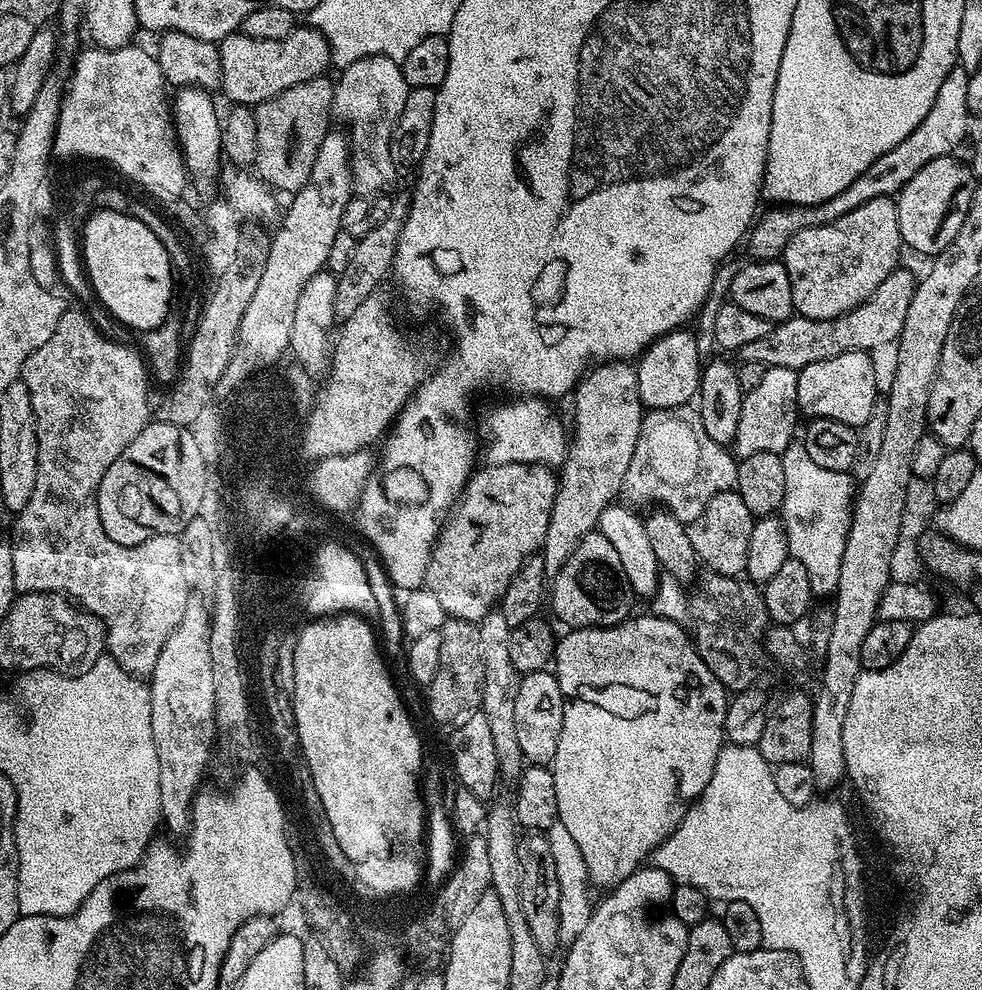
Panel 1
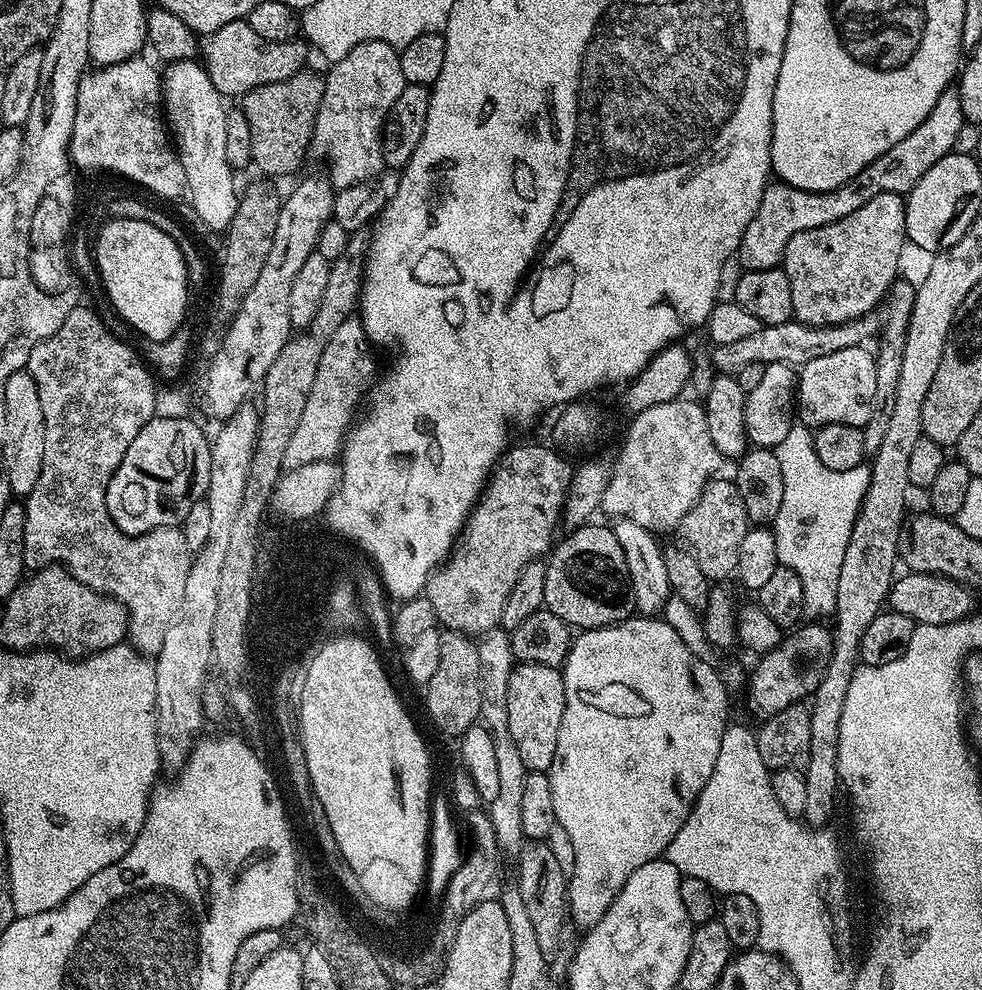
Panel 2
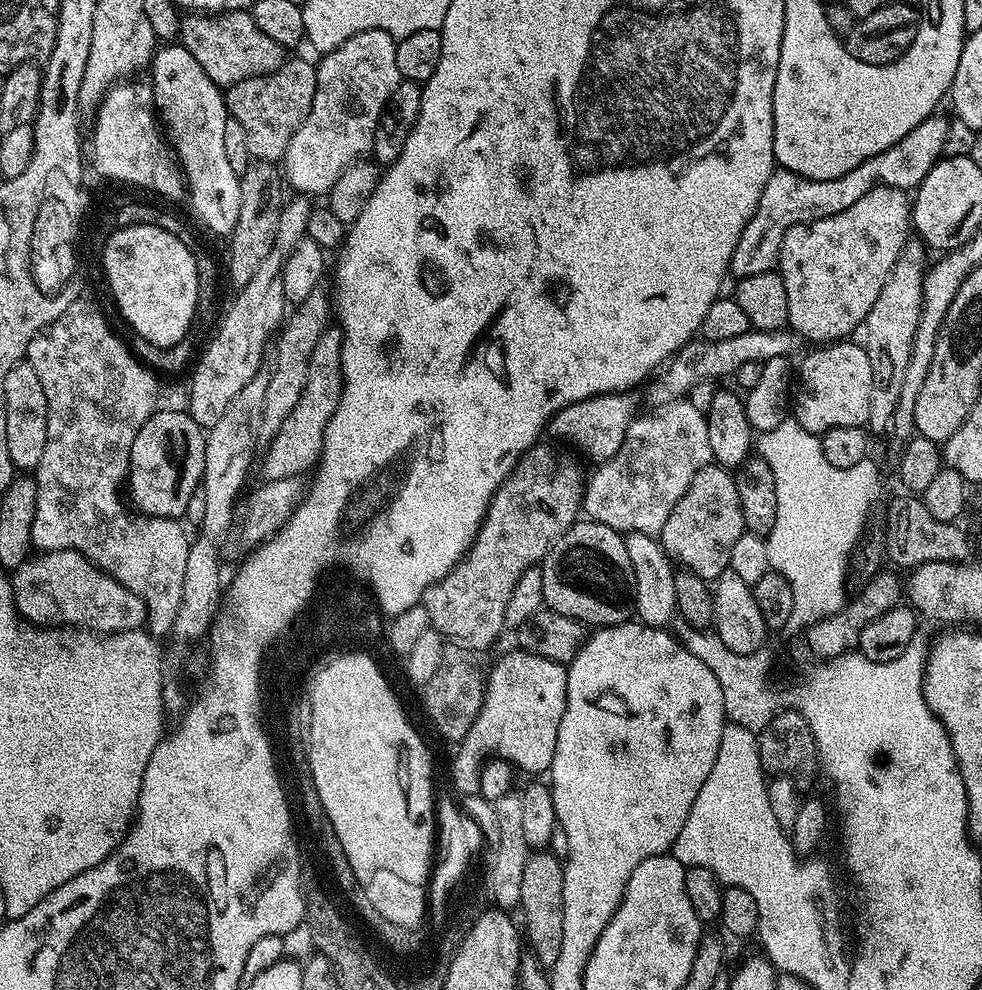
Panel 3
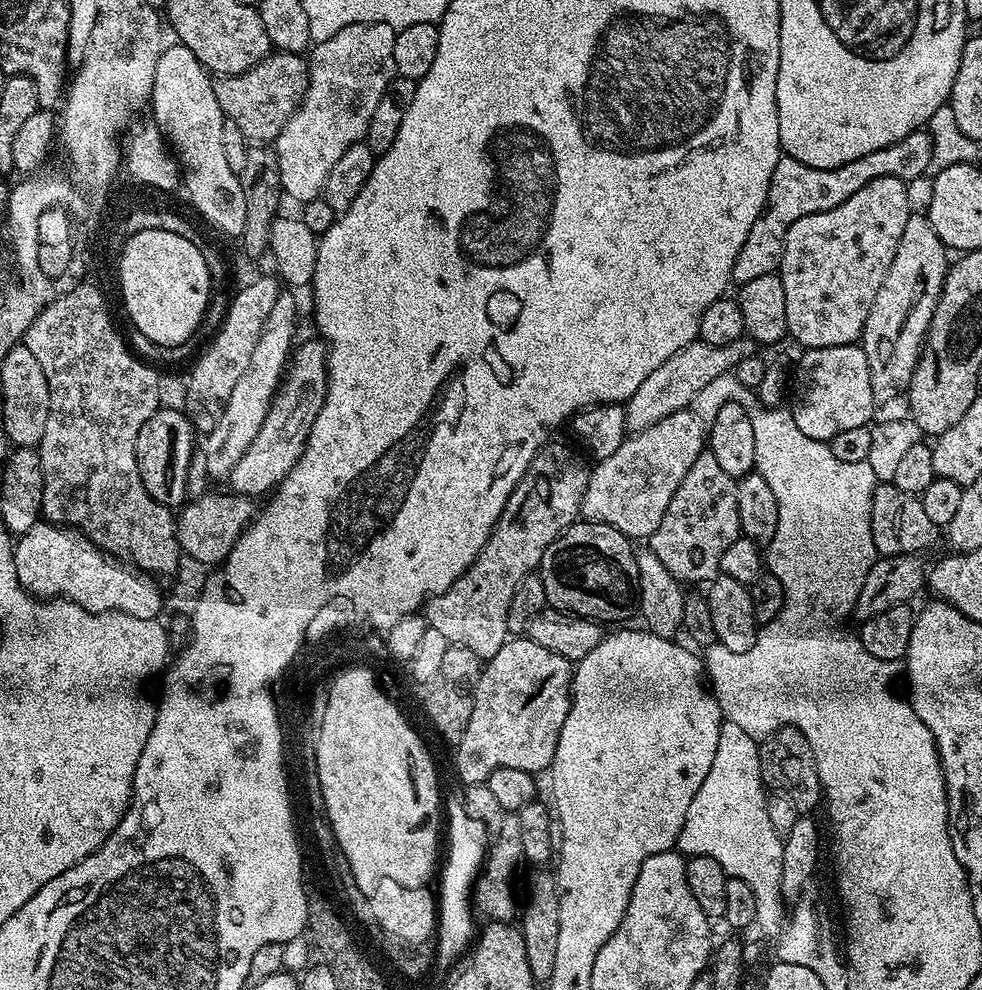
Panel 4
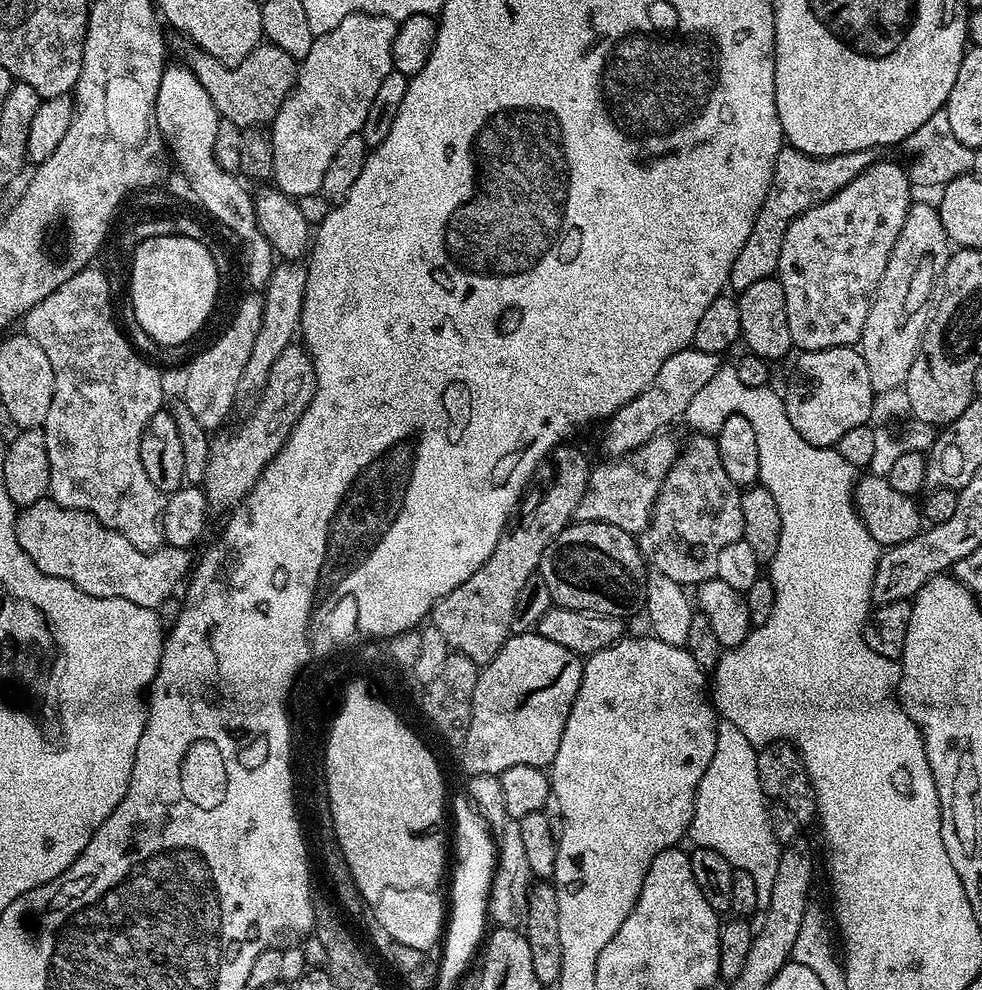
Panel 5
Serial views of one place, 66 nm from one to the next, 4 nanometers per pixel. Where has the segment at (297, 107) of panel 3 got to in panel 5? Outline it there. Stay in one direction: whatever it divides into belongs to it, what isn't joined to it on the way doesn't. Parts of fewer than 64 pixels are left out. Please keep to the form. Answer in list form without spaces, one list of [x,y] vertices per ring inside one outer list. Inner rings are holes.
[[[267,42],[259,44],[241,64],[229,66],[195,46],[188,46],[182,60],[197,76],[219,115],[237,124],[241,130],[271,125],[298,80],[297,61],[286,54],[286,50],[278,50],[278,46]]]

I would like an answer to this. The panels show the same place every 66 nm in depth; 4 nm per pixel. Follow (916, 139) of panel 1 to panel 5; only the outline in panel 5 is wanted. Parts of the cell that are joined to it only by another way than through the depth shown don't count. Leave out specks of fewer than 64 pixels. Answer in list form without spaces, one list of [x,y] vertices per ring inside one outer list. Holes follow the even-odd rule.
[[[791,146],[781,148],[774,162],[768,193],[754,218],[750,238],[746,238],[746,246],[738,250],[734,266],[730,266],[728,288],[739,294],[746,290],[746,286],[762,282],[762,278],[776,276],[782,254],[782,238],[786,230],[806,210],[810,210],[815,204],[826,202],[834,193],[842,190],[842,186],[854,182],[854,178],[858,178],[858,174],[876,163],[877,159],[877,153],[872,150],[843,152],[837,156],[807,156]]]

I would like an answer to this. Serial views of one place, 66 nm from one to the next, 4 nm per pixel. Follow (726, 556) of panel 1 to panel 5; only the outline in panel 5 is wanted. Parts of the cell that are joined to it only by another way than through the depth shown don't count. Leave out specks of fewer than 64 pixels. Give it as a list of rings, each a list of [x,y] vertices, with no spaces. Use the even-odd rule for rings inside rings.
[[[692,434],[661,484],[648,525],[639,533],[640,552],[647,567],[674,578],[674,582],[695,586],[716,579],[718,558],[730,542],[744,535],[741,489],[737,488],[718,458],[718,446],[708,434]]]

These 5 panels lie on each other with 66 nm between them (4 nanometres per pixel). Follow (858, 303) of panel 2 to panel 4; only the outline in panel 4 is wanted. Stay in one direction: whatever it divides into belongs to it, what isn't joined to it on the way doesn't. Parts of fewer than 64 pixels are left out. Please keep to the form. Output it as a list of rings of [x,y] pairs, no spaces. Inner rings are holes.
[[[874,178],[874,182],[866,182],[858,194],[850,194],[842,206],[798,218],[798,222],[786,230],[778,275],[782,290],[786,290],[788,336],[796,339],[801,349],[856,344],[863,337],[870,306],[874,306],[874,297],[886,278],[886,270],[890,270],[890,262],[894,262],[898,238],[902,238],[902,230],[906,230],[910,215],[908,188],[909,185],[898,178]]]

